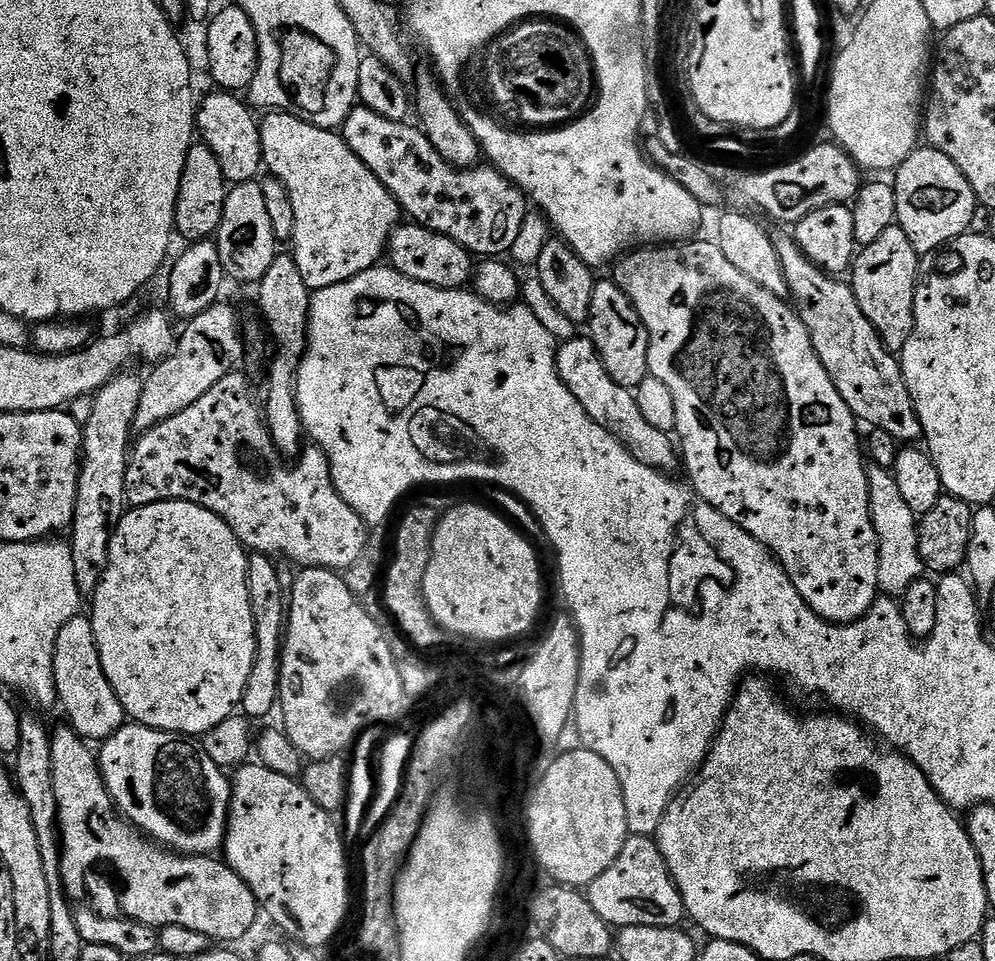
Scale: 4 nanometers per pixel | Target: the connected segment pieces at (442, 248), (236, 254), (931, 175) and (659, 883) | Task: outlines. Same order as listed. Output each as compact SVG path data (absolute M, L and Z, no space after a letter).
M415 222L401 223L394 229L388 240L386 260L398 274L414 282L426 282L426 286L463 289L467 285L464 283L467 280L469 283L474 276L472 253L467 252L458 242L454 242L454 238L431 232Z
M251 180L245 184L234 184L228 189L228 197L222 210L220 230L214 241L221 255L224 275L229 281L255 285L264 277L266 270L278 255L278 241L274 226L270 226L270 214L262 195L262 183Z
M931 146L917 147L895 169L894 187L896 189L896 224L906 230L906 238L921 254L932 254L943 249L952 240L965 235L976 216L978 201L970 182L942 154Z
M629 835L627 842L622 846L622 854L618 854L616 861L606 870L602 870L602 874L598 874L598 878L594 878L592 884L587 885L586 895L590 906L594 906L594 911L616 930L630 926L680 928L686 920L682 894L668 872L659 846L651 836Z

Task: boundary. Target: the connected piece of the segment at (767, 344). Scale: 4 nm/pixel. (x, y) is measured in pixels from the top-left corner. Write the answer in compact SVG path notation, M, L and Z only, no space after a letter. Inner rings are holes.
M700 239L680 242L675 246L644 246L633 250L615 265L614 273L616 285L630 298L634 310L638 310L638 318L642 318L648 331L649 373L658 378L658 382L670 386L670 395L674 397L675 435L682 453L683 471L688 471L687 483L699 499L714 506L723 516L730 518L730 522L742 526L746 534L754 537L775 556L786 570L790 582L794 582L798 594L802 594L802 598L821 618L831 624L849 624L865 616L878 598L878 538L870 514L868 469L862 451L862 436L856 433L858 421L852 415L850 406L842 402L842 394L838 394L834 382L830 382L830 374L826 374L826 366L822 366L810 342L810 334L800 320L799 311L787 299L776 297L770 290L763 289L742 274L720 244L718 246Z

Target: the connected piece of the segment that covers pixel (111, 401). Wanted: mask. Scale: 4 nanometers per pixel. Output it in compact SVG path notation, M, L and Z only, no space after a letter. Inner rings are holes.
M132 370L116 375L106 386L91 397L90 418L84 429L84 454L78 478L78 498L74 506L74 518L70 529L70 543L74 554L74 582L78 582L81 597L91 597L110 558L112 529L124 517L126 501L126 470L130 449L134 444L134 429L138 402L142 399L144 381Z

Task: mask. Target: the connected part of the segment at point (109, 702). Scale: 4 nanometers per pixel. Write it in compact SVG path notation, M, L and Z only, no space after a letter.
M87 615L70 618L70 622L58 630L54 682L59 707L64 707L67 723L77 736L89 742L103 742L124 727L126 713L122 702L118 702L118 694L114 694L114 686L110 686L102 670L102 658L98 658L98 646L94 642L94 626Z

